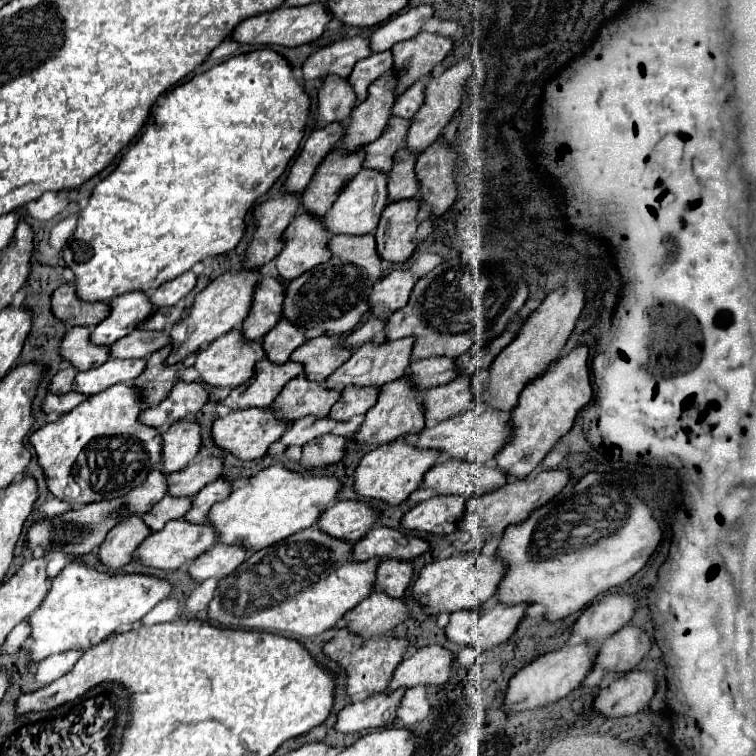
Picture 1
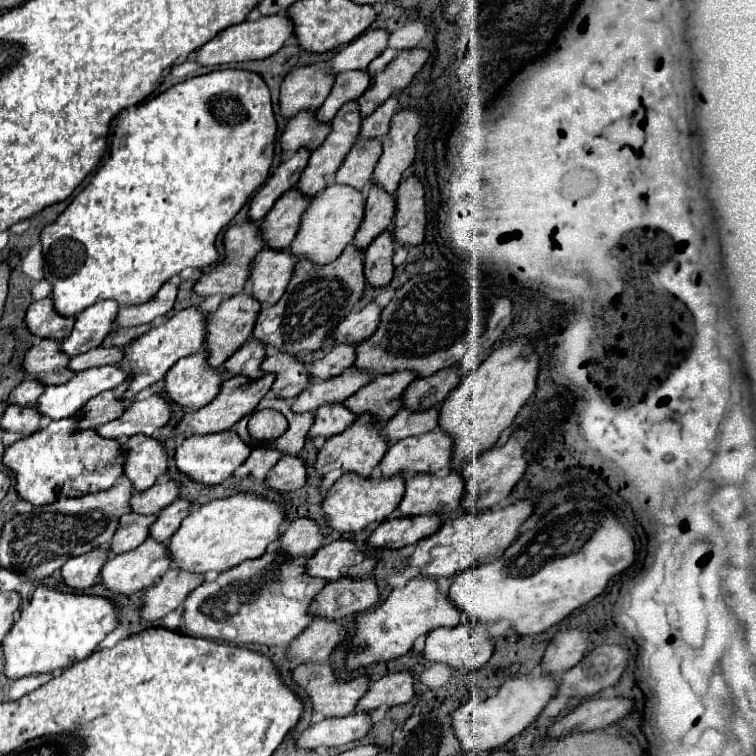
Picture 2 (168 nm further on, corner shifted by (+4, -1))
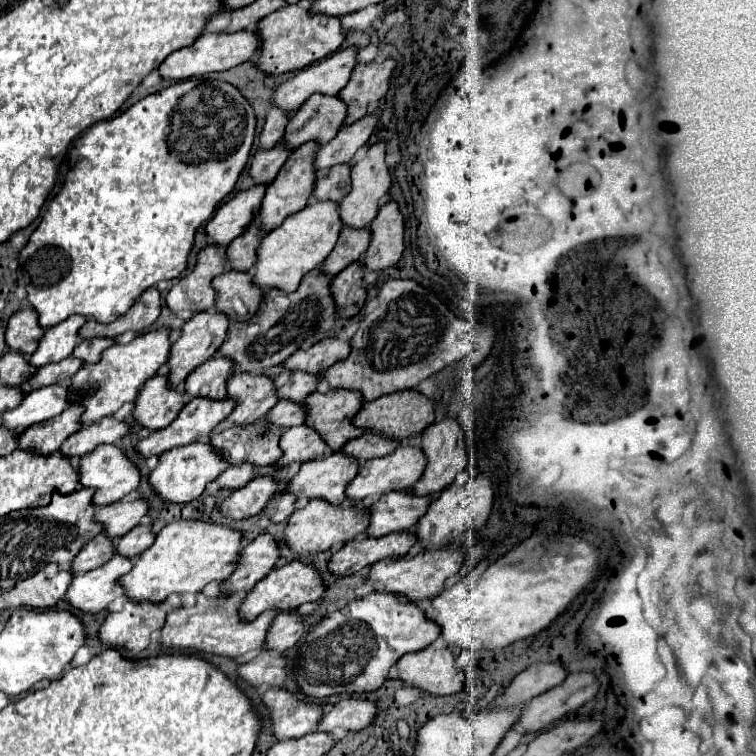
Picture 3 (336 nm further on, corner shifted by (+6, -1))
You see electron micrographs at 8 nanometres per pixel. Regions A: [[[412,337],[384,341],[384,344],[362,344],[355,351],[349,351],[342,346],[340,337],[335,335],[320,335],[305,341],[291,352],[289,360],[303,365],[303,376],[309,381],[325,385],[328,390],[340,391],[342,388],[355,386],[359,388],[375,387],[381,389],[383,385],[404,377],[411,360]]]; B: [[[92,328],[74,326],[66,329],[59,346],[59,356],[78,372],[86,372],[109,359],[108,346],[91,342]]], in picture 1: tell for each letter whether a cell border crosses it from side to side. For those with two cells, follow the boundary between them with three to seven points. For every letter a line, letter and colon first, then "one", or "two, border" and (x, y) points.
A: two, border (352, 351), (324, 380), (324, 384)
B: one

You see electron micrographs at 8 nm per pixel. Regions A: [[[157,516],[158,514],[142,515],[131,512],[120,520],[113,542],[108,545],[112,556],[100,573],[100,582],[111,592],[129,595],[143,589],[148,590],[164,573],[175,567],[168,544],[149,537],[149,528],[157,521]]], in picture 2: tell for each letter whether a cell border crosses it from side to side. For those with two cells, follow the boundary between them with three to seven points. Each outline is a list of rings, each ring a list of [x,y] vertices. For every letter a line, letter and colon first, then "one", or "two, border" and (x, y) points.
A: two, border (148, 538), (134, 548), (124, 550), (112, 556)

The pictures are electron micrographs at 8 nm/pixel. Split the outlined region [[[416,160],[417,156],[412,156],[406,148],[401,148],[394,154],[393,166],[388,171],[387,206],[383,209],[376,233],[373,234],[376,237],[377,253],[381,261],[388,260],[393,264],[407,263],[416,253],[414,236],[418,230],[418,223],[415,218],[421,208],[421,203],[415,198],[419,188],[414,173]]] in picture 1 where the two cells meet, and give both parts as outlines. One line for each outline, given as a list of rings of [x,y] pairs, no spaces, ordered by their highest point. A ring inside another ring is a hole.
[[[406,148],[394,154],[393,166],[388,171],[387,203],[415,197],[418,182],[414,173],[417,156],[412,156]]]
[[[415,197],[387,203],[377,225],[376,247],[381,261],[407,263],[416,253],[414,236],[418,230],[415,218],[421,203]]]

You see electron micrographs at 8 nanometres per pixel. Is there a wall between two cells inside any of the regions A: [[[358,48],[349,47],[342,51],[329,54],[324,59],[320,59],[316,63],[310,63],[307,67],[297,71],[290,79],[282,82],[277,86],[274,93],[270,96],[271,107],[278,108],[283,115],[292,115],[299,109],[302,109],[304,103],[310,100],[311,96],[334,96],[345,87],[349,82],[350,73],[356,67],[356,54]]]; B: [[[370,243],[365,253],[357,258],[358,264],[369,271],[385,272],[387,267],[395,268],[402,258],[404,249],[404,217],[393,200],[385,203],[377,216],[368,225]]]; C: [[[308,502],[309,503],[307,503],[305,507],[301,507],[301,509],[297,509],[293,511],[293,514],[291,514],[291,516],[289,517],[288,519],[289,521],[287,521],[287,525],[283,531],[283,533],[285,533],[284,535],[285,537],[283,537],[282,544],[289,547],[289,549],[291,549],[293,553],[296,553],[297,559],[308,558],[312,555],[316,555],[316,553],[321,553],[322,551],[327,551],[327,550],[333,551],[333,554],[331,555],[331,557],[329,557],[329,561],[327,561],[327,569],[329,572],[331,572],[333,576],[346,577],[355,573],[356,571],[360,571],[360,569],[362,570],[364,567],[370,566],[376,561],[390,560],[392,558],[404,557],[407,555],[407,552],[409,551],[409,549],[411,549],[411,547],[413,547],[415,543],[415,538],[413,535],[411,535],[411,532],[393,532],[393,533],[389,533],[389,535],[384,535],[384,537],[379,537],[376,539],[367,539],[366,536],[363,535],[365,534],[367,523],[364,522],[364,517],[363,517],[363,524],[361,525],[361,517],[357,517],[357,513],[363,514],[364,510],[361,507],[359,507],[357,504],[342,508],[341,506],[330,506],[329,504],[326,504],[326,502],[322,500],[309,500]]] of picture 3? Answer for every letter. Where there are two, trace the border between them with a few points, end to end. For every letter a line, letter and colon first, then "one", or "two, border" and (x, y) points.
A: one
B: one
C: two, border (362, 535), (348, 540), (333, 551)

